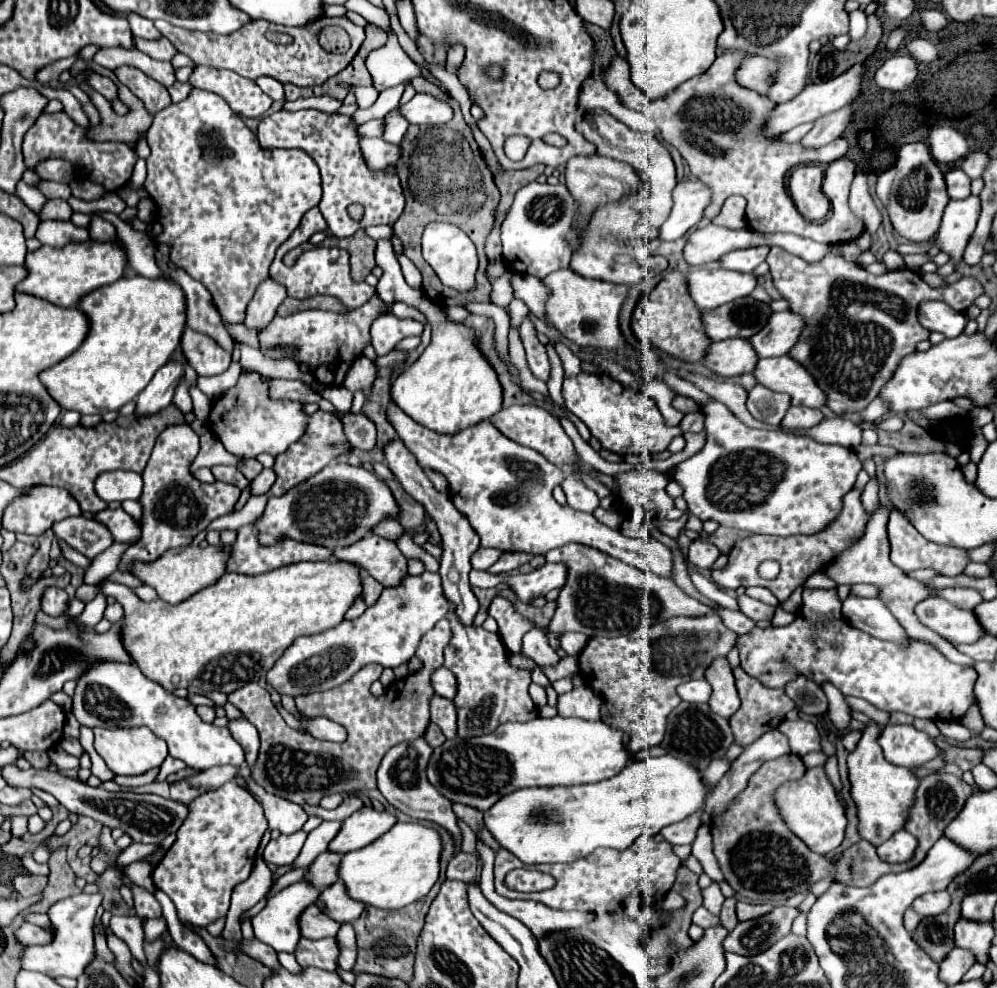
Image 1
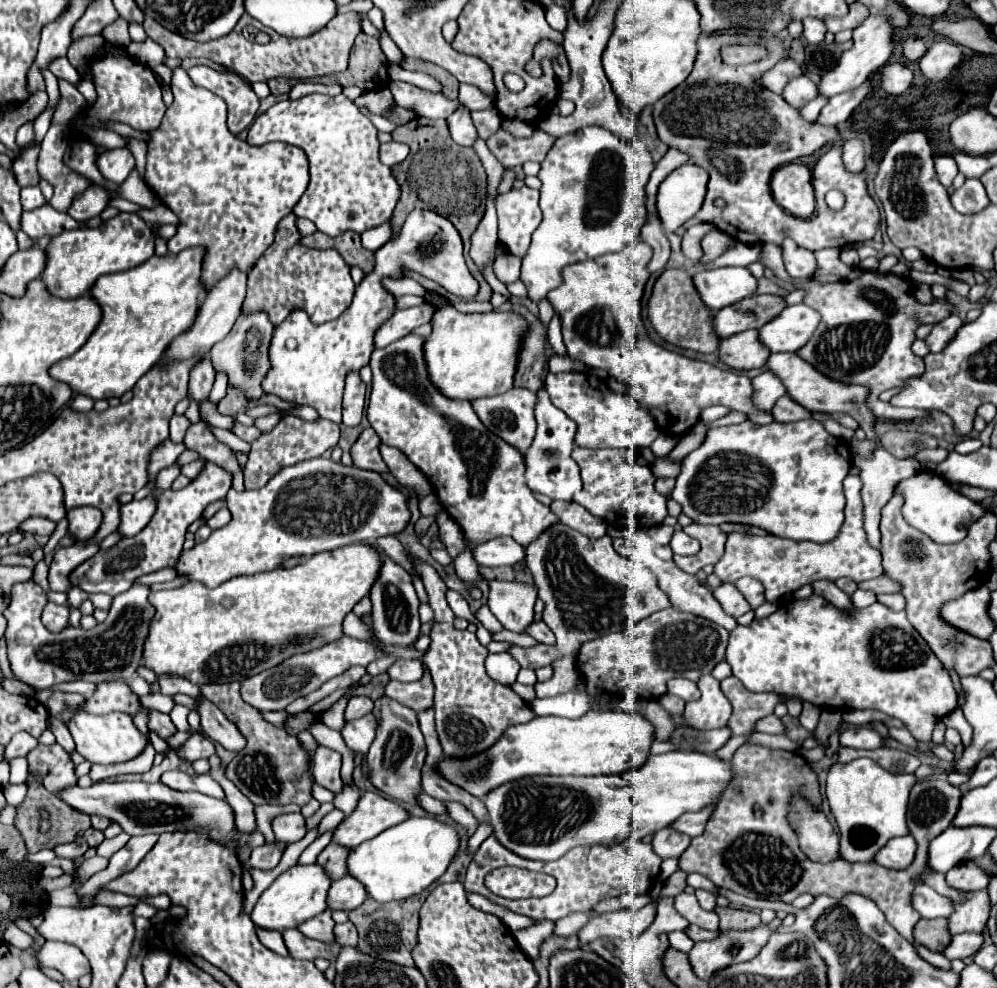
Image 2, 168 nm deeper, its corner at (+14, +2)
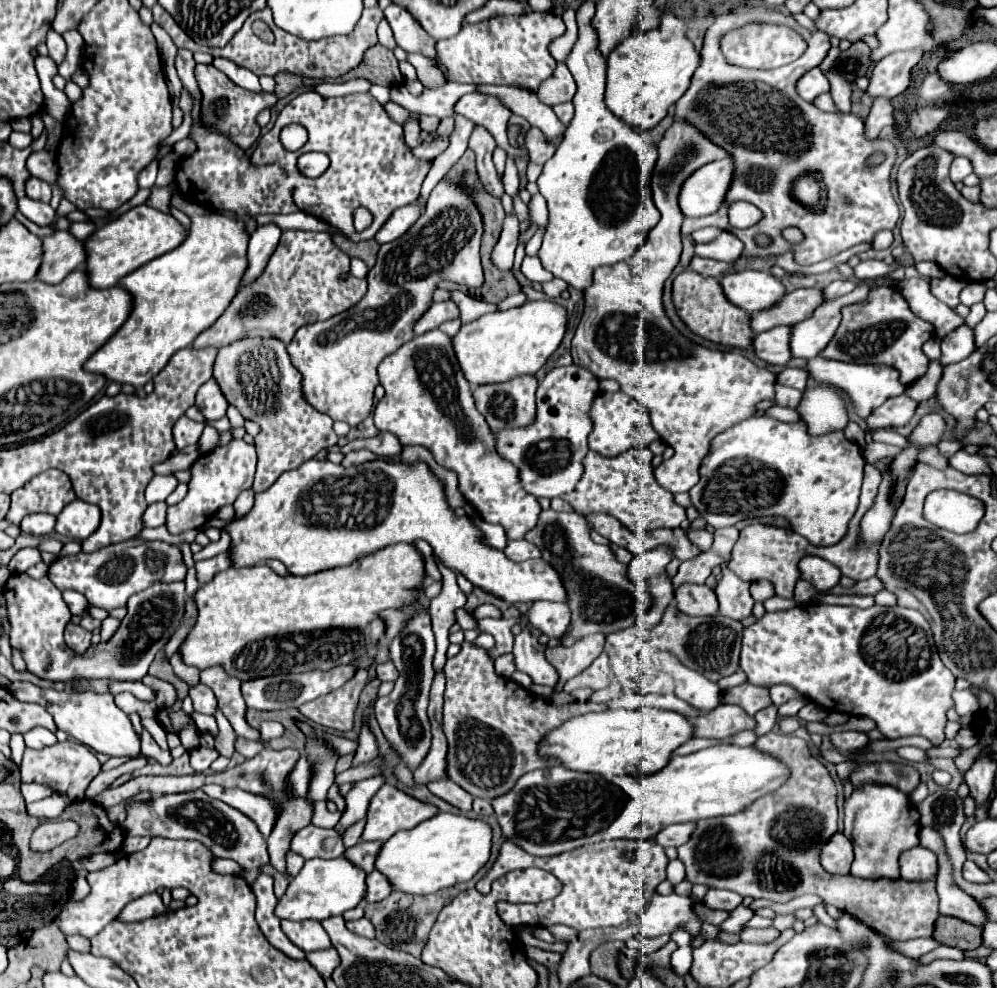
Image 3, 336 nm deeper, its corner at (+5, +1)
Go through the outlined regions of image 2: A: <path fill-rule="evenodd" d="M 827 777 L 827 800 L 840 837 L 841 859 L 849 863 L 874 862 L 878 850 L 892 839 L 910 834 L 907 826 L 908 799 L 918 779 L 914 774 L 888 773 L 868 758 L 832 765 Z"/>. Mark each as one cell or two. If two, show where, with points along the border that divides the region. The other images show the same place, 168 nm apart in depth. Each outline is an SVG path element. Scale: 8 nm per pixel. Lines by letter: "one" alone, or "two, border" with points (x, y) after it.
A: one

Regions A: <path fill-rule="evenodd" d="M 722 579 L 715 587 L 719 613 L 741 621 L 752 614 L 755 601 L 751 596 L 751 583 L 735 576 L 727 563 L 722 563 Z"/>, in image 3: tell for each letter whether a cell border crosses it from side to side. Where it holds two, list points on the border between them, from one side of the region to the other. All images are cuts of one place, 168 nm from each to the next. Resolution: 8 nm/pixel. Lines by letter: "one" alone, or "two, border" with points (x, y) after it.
A: one

